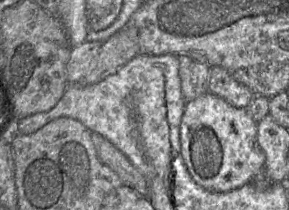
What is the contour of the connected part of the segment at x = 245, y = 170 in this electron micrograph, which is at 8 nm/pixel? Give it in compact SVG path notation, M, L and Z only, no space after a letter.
M207 92L185 105L180 125L181 153L194 181L212 192L228 192L249 184L264 171L265 154L257 141L257 123L247 109L236 108Z

